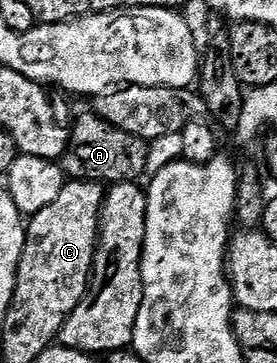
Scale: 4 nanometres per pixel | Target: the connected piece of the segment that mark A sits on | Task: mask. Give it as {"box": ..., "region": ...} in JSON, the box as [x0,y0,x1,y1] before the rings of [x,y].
{"box":[60,110,149,186],"region":[[[86,110],[70,132],[70,145],[60,159],[60,167],[70,180],[92,180],[110,186],[132,184],[147,175],[149,148],[147,141],[112,126],[107,120],[94,115],[93,111]]]}

